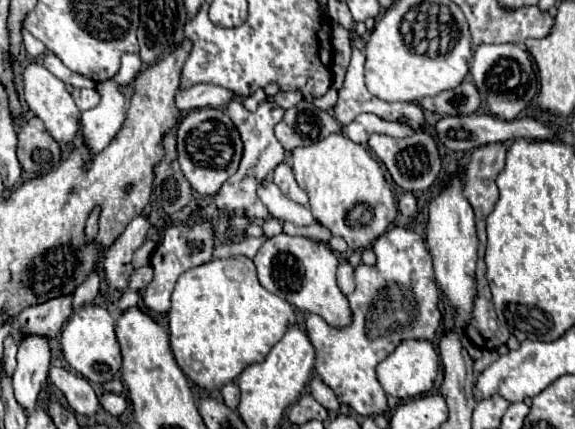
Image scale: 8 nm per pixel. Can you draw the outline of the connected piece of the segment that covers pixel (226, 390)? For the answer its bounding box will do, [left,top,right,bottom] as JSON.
[221,381,241,409]

